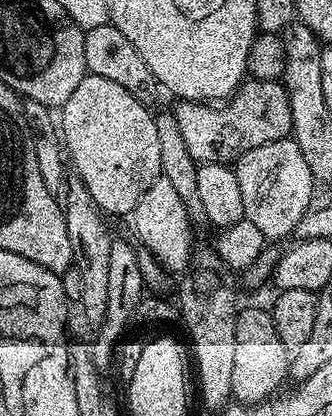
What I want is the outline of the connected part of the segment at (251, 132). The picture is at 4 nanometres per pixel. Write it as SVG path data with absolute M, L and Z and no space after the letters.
M248 78L236 89L231 98L223 102L181 100L175 106L177 108L174 108L174 115L178 122L178 130L186 142L186 150L190 150L190 158L194 158L197 165L227 164L232 166L242 158L242 154L246 154L246 150L254 150L254 146L266 146L266 142L289 139L292 134L290 98L280 80Z

